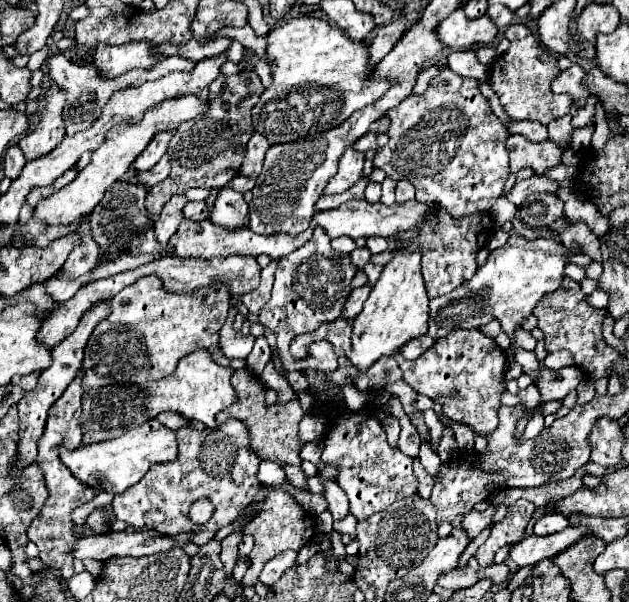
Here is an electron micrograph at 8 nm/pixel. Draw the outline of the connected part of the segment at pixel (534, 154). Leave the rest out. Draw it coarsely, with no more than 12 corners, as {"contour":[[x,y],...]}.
{"contour":[[510,135],[510,171],[530,167],[536,175],[562,165],[564,149],[554,141],[532,143]]}

